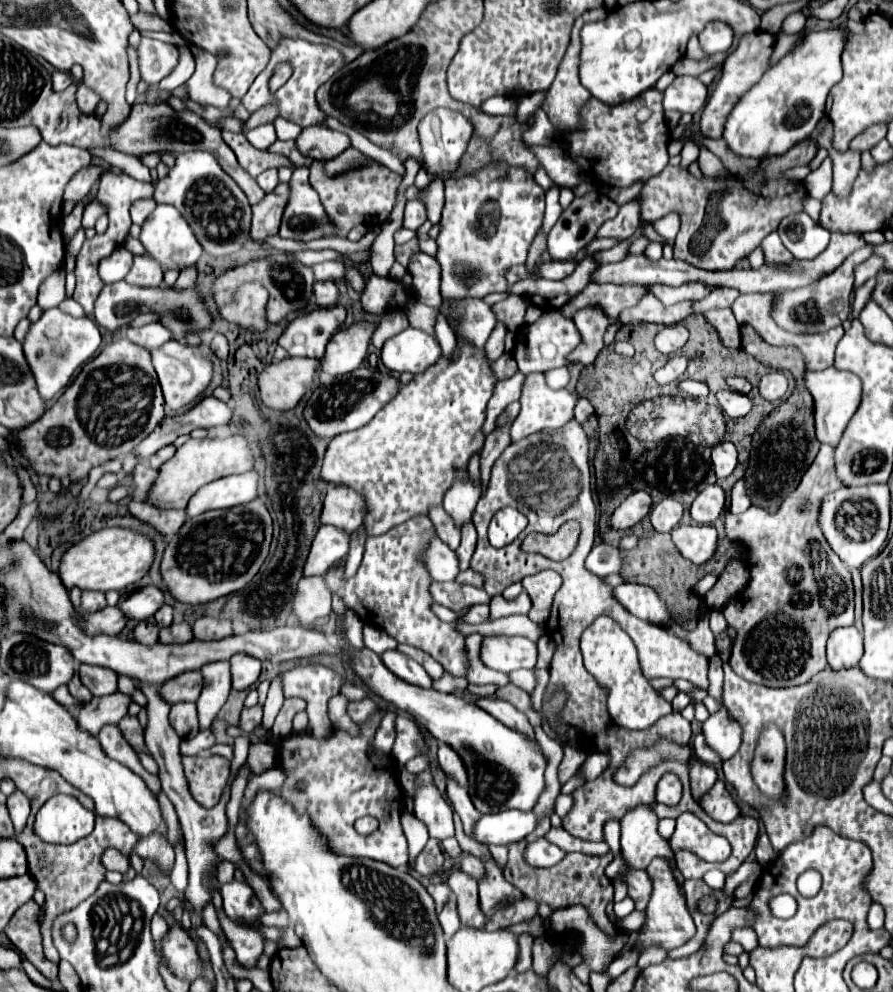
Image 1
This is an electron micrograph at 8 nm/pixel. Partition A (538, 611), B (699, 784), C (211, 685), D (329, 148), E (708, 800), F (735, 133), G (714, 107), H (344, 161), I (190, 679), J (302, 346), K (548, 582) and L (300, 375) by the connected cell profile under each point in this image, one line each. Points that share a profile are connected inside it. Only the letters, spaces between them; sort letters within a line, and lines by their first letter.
A K
B
C
D
E
F
G
H
I
J
L

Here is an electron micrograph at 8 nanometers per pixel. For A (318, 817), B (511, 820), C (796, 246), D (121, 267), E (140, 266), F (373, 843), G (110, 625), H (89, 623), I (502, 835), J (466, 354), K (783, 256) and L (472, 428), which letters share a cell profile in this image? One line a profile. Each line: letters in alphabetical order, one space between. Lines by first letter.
A F
B I
C
D
E
G H
J L
K

